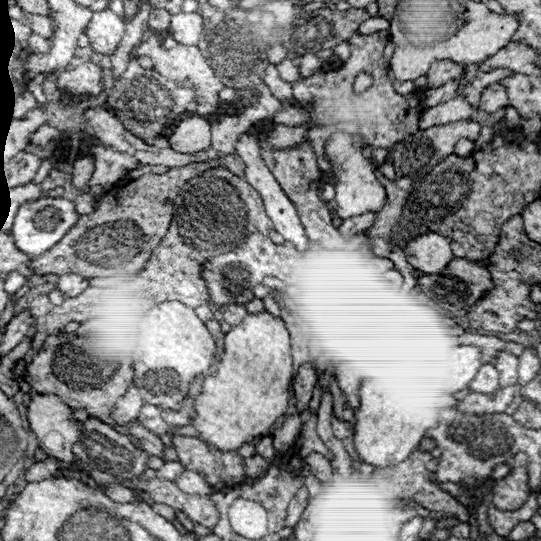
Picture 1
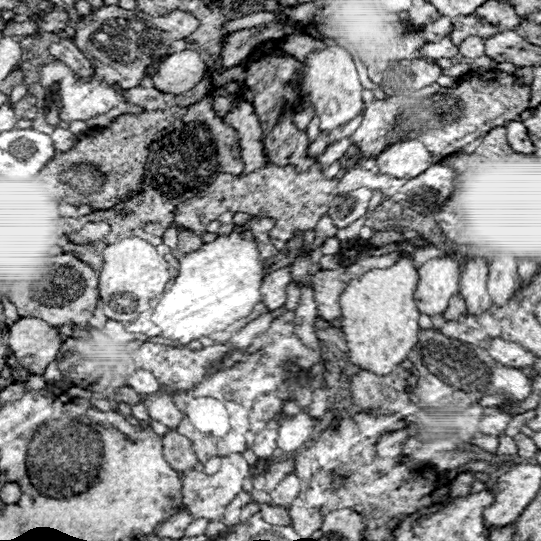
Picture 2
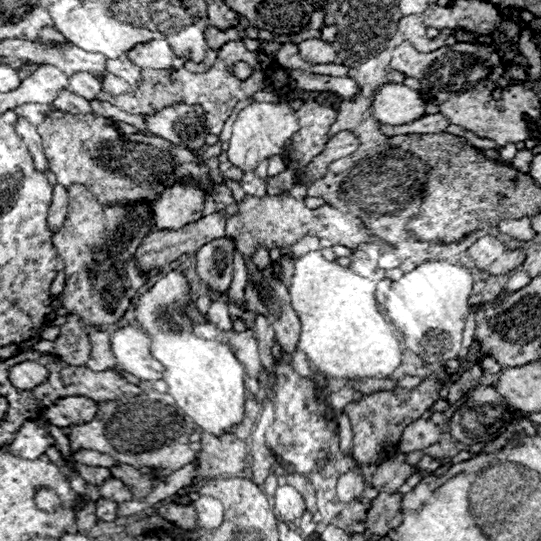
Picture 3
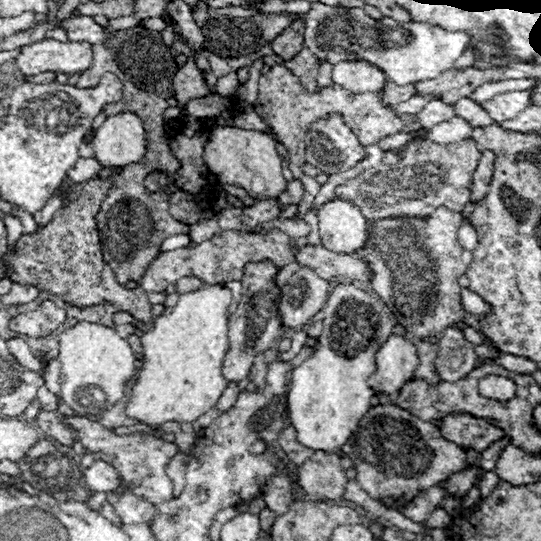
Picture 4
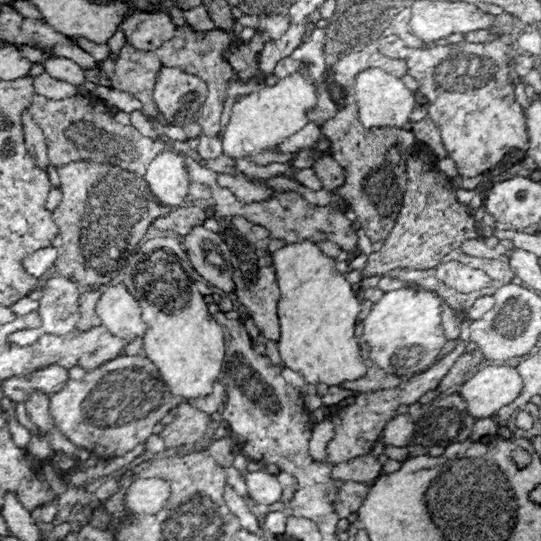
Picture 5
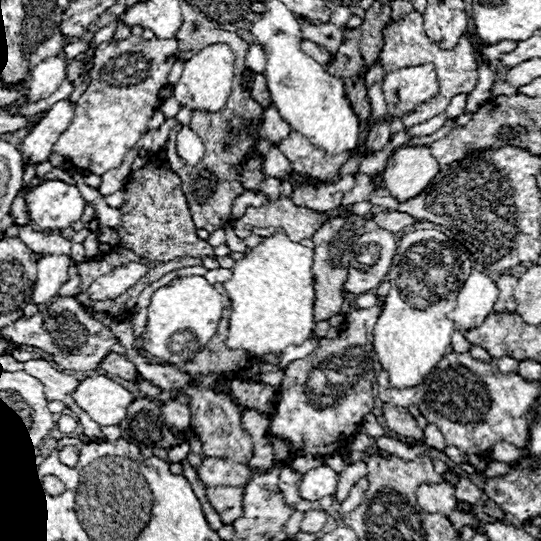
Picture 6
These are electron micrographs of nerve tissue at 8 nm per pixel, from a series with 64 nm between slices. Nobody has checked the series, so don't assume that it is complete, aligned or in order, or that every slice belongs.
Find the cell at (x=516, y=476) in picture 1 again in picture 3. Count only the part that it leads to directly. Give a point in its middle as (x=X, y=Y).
(x=112, y=489)

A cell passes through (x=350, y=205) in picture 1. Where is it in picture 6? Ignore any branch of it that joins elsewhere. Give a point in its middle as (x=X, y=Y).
(x=313, y=102)

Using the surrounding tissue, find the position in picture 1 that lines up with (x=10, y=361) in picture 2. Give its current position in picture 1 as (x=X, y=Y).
(x=32, y=443)

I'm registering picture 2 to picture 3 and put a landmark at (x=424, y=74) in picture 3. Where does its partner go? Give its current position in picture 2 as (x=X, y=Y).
(x=157, y=40)

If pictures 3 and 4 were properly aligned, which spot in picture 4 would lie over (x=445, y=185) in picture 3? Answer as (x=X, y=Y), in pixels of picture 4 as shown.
(x=83, y=241)

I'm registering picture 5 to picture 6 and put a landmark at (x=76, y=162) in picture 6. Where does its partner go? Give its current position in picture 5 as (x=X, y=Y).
(x=502, y=162)

